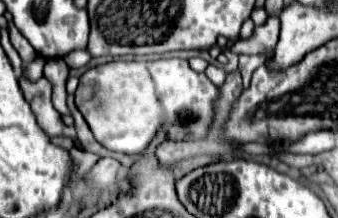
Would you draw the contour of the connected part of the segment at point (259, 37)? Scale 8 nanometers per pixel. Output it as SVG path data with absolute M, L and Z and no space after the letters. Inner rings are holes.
M271 16L263 26L257 26L253 30L253 36L247 40L237 40L231 44L231 52L235 54L257 54L263 52L267 58L271 58L273 46L277 44L280 34L280 19Z

